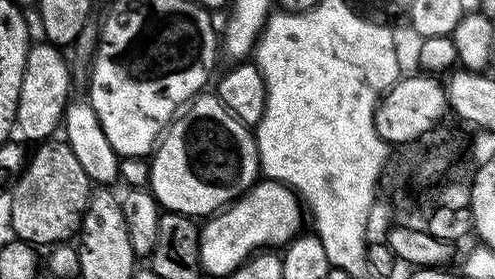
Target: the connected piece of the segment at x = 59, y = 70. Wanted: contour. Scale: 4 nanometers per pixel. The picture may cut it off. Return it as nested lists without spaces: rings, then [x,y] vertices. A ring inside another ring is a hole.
[[[49,43],[31,44],[24,83],[20,89],[20,103],[16,111],[16,129],[33,143],[42,143],[59,132],[66,116],[66,107],[71,100],[70,65],[61,48]]]

